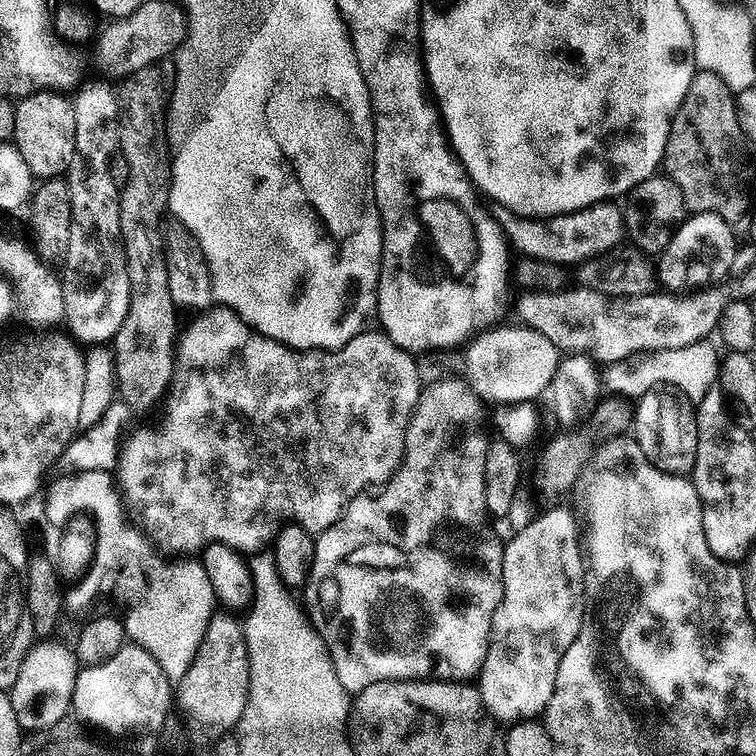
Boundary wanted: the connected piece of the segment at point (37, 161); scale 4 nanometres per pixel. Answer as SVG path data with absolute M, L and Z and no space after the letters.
M34 90L29 96L19 97L15 107L11 143L22 154L23 161L36 178L63 177L76 153L76 127L71 99L60 90Z

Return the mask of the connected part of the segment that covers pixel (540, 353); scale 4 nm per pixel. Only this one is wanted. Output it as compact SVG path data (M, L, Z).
M512 322L509 328L500 327L489 326L477 331L467 341L468 357L464 360L463 379L475 396L492 406L532 402L543 397L546 386L550 386L550 378L554 378L554 370L562 355L560 349L554 346L554 342L550 342L550 338L538 334L538 330L533 328L523 327L516 322Z

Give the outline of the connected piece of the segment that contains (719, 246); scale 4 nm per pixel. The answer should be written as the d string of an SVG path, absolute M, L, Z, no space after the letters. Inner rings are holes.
M713 212L689 215L677 225L670 242L659 253L656 262L657 279L670 292L692 292L710 282L724 277L736 260L736 236L733 227Z

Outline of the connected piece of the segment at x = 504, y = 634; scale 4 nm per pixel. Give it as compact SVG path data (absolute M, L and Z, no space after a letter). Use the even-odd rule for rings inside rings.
M571 507L569 508L546 509L541 516L534 517L525 528L518 529L513 534L512 541L509 544L505 543L503 545L500 599L496 601L496 608L492 611L488 648L485 650L484 661L478 673L478 687L484 708L488 711L489 716L500 722L503 722L503 720L515 722L536 718L543 713L544 707L550 702L550 694L554 690L554 678L558 674L558 662L570 646L570 642L574 642L574 638L578 638L578 630L582 626L582 618L584 617L584 566L586 560L582 555L582 528L578 523L577 513Z

